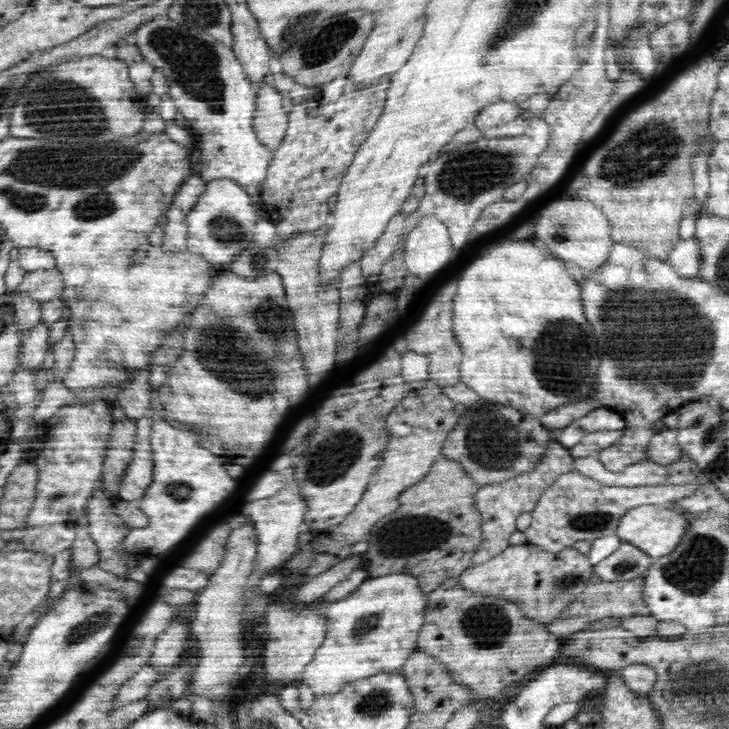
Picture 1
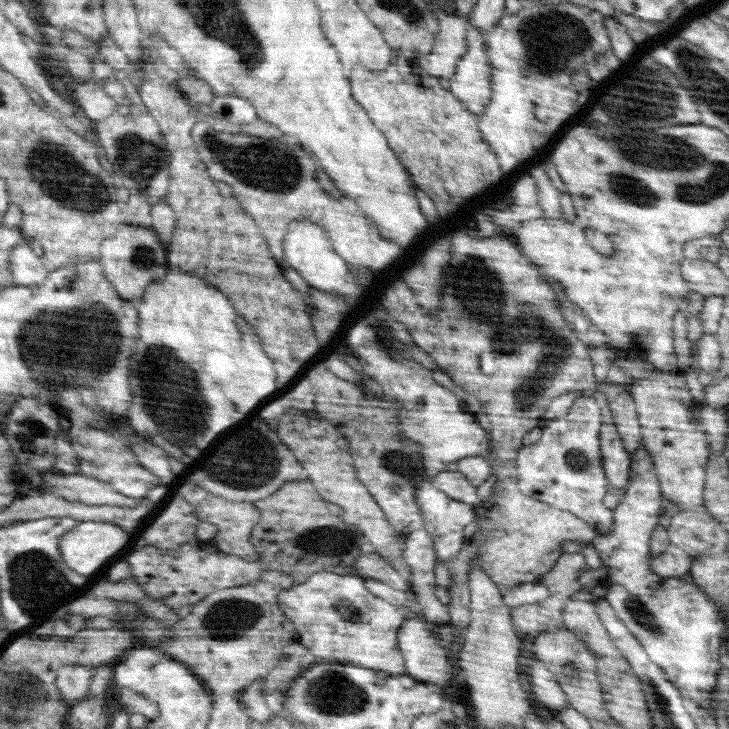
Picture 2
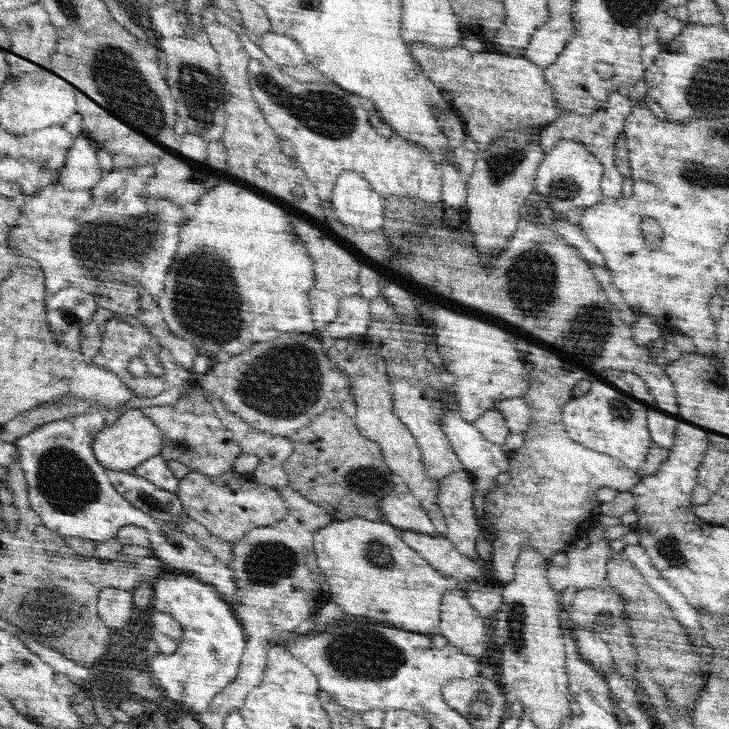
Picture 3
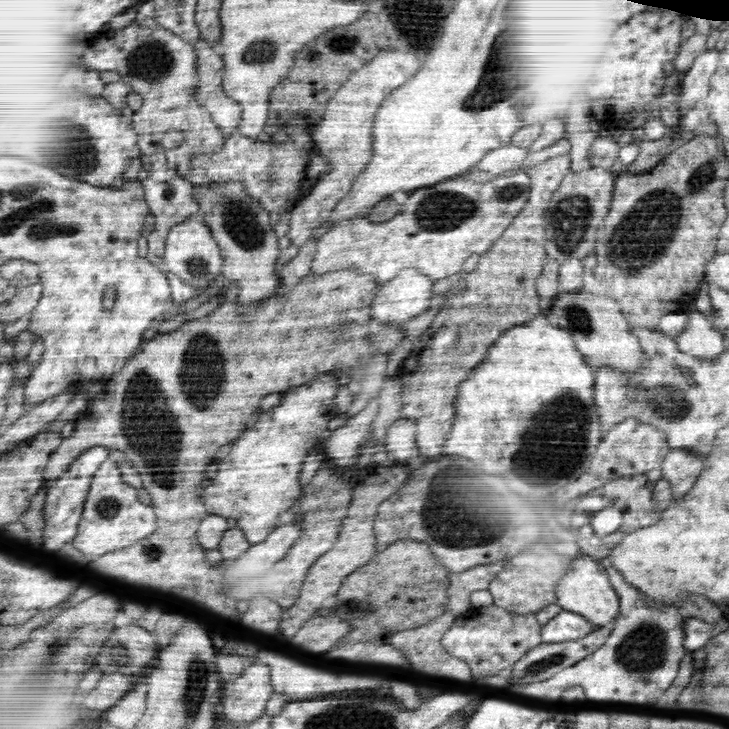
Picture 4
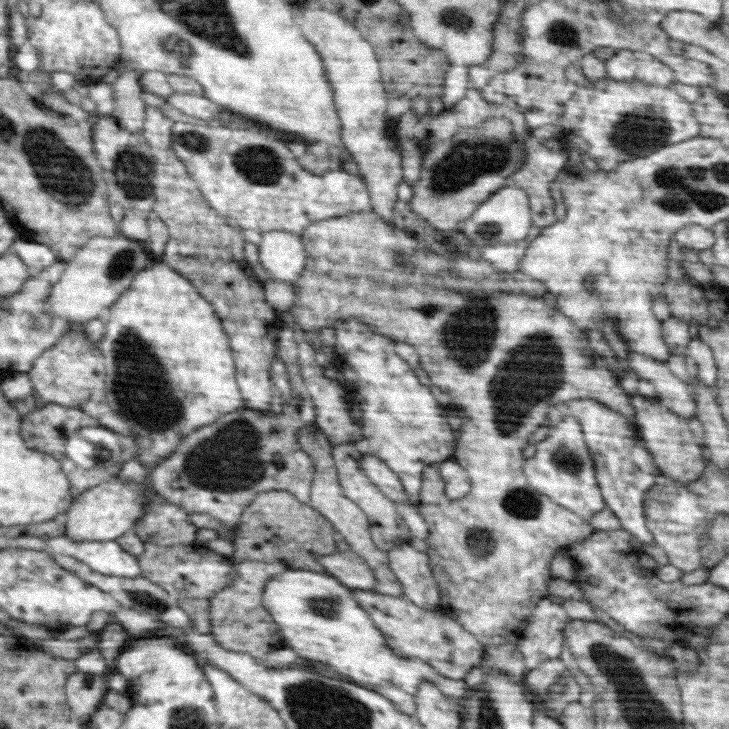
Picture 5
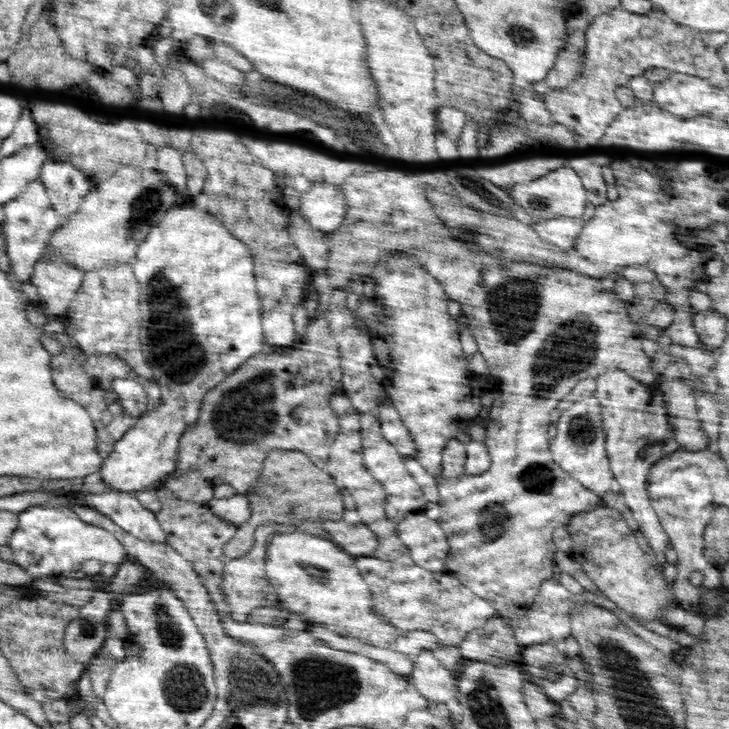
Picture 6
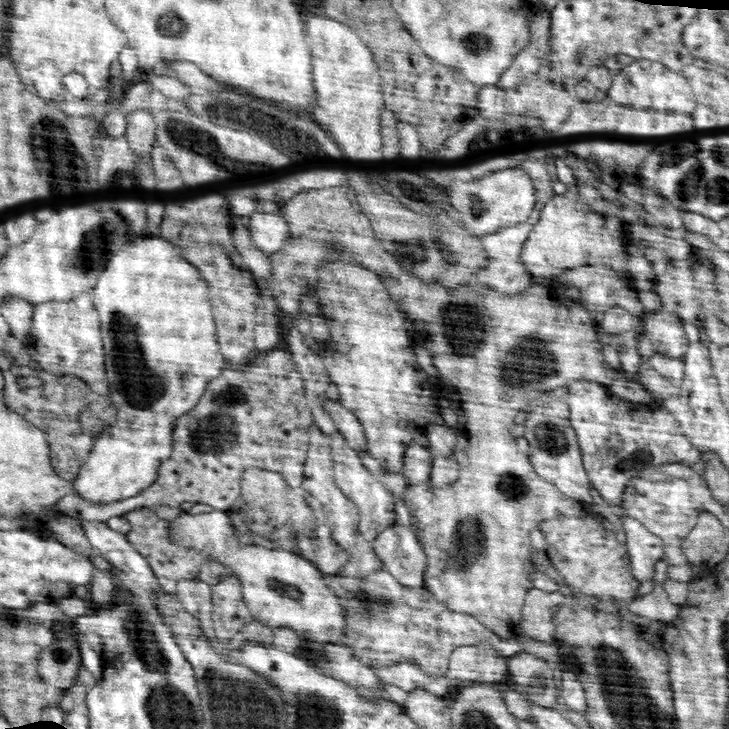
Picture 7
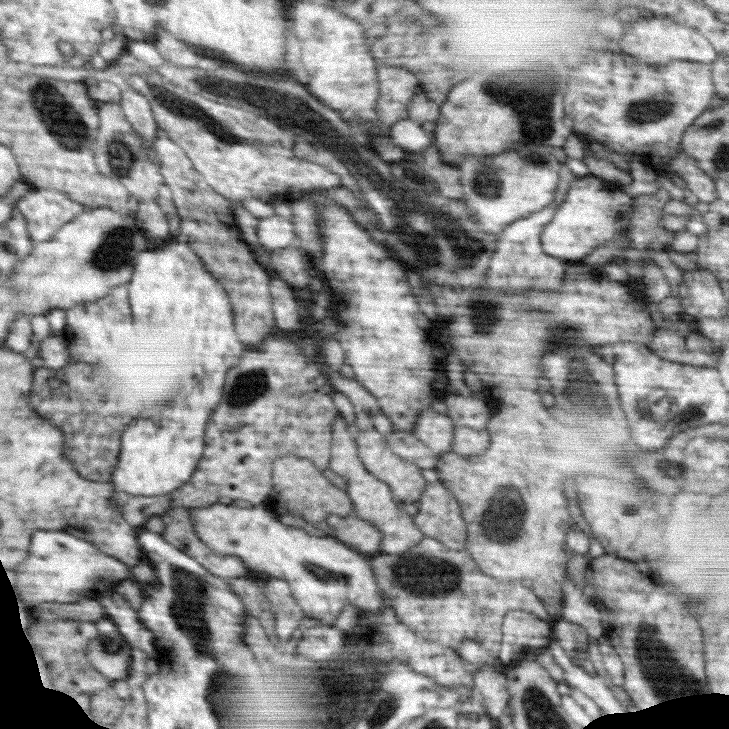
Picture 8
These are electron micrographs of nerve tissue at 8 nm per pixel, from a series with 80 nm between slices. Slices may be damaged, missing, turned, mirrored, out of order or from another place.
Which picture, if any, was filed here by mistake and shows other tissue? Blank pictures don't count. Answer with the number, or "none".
none

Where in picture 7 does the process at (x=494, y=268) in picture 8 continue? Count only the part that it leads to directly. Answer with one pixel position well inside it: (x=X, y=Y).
(x=506, y=273)

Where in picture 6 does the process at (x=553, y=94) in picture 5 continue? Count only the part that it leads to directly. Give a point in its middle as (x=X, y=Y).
(x=616, y=47)

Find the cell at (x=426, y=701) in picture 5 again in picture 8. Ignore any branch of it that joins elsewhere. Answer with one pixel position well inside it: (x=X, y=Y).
(x=490, y=685)

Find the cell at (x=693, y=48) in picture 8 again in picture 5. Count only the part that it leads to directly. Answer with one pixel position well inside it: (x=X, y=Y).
(x=629, y=66)

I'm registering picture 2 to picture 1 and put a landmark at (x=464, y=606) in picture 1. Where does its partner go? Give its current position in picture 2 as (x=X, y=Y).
(x=257, y=602)

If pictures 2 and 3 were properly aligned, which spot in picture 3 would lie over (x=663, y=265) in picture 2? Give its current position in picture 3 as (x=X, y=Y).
(x=702, y=251)

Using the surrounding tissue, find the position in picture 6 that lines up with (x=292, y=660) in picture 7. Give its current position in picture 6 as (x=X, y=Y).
(x=304, y=634)

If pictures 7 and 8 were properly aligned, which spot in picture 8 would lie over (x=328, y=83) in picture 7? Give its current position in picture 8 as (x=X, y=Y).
(x=318, y=61)

